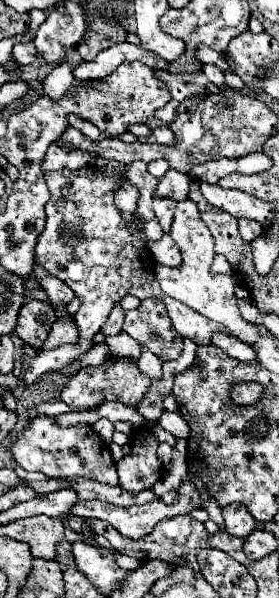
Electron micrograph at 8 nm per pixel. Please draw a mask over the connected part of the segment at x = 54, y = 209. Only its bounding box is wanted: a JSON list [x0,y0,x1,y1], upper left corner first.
[24,165,230,385]

